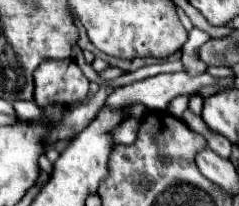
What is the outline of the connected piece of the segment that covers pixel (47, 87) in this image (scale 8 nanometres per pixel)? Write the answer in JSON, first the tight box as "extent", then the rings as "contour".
{"extent":[33,59,89,107],"contour":[[[45,59],[35,71],[33,101],[39,107],[45,103],[77,103],[87,97],[89,79],[73,59]]]}

